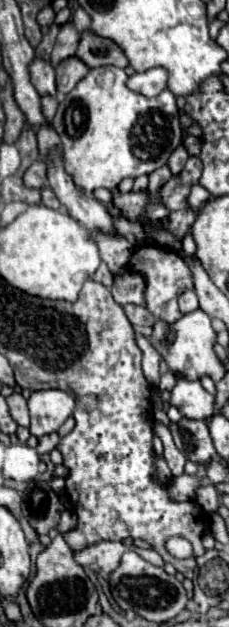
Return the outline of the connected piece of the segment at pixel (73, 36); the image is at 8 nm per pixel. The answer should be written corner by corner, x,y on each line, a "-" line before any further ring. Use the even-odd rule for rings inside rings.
72,23
62,25
58,39
56,39
56,45
54,45
54,51
50,55
50,63
56,67
60,61
72,57
76,53
78,43
80,43
80,33
74,29
74,25

